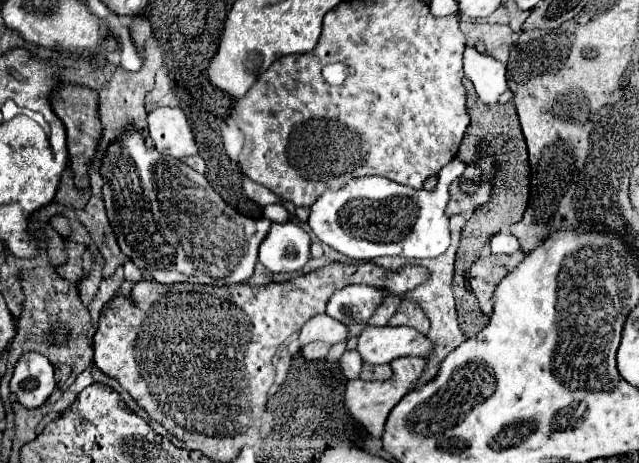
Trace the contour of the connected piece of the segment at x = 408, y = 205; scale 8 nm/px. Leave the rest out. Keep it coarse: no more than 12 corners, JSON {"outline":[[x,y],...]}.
{"outline":[[453,159],[433,191],[385,177],[327,189],[319,241],[355,261],[439,257]]}

